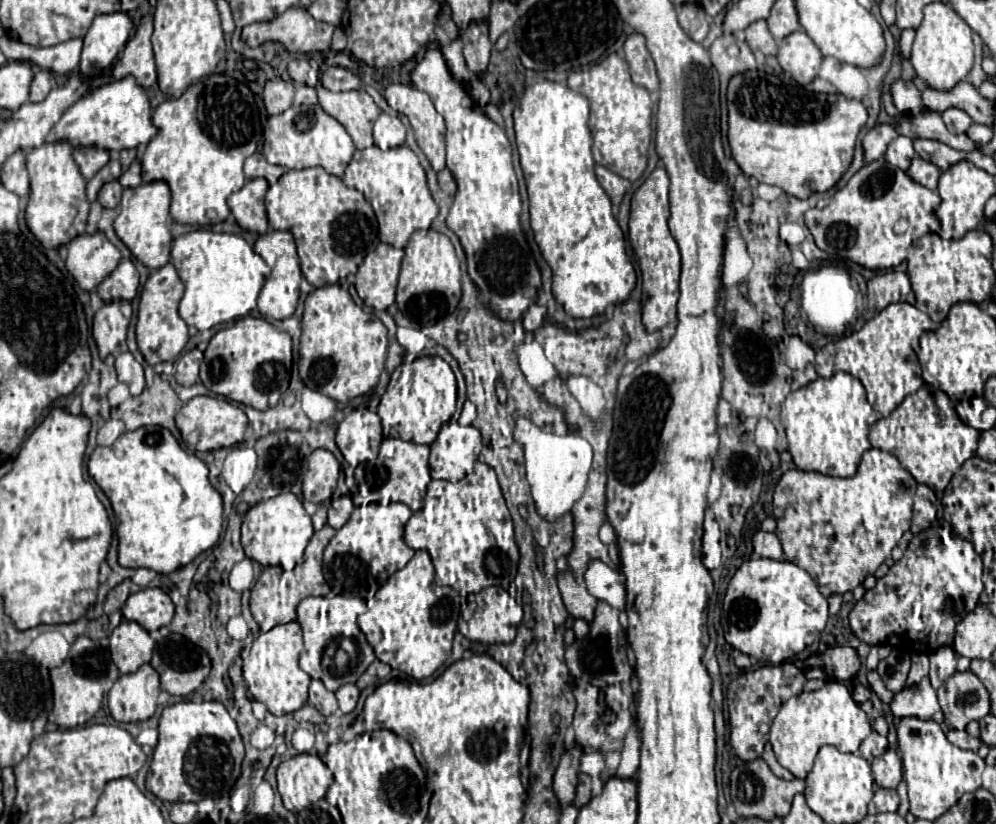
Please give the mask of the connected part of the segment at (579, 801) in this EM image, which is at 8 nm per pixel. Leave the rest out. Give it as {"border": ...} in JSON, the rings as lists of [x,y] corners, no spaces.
{"border":[[[580,774],[580,782],[578,782],[578,788],[576,788],[574,806],[582,808],[588,802],[590,802],[590,776],[588,774]]]}

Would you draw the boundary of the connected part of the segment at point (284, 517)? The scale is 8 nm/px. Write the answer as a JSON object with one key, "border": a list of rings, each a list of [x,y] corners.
{"border":[[[278,494],[258,502],[246,512],[242,522],[242,546],[246,556],[262,566],[280,566],[284,570],[293,570],[304,560],[304,548],[308,546],[312,534],[314,528],[310,514],[294,494]]]}

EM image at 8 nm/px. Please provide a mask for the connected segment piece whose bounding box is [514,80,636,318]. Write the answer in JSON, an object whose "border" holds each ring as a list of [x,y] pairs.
{"border":[[[544,80],[526,88],[518,108],[520,110],[514,110],[514,128],[530,196],[530,226],[542,256],[552,268],[552,294],[572,318],[592,318],[604,314],[608,304],[622,304],[628,300],[636,286],[636,272],[626,254],[622,230],[612,214],[612,202],[594,174],[588,100],[568,86]]]}

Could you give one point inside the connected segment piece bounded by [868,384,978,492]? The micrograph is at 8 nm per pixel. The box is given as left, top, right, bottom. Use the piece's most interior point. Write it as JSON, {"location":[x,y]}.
{"location":[922,432]}

